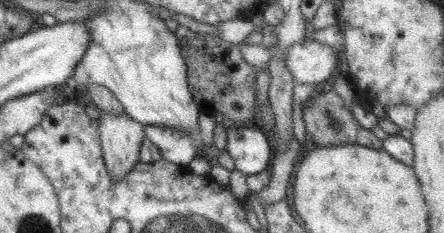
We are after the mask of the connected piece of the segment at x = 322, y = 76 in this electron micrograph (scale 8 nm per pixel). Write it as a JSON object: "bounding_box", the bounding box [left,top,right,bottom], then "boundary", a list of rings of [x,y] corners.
{"bounding_box":[283,37,338,86],"boundary":[[[304,37],[285,49],[283,62],[296,83],[315,86],[325,82],[338,59],[329,46]]]}

